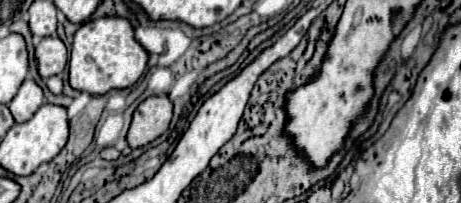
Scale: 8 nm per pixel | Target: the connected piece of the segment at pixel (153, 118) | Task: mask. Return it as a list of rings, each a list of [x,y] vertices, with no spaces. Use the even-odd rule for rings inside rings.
[[[150,96],[144,102],[140,102],[128,130],[130,148],[140,148],[156,140],[168,130],[170,120],[172,102],[168,96]]]

